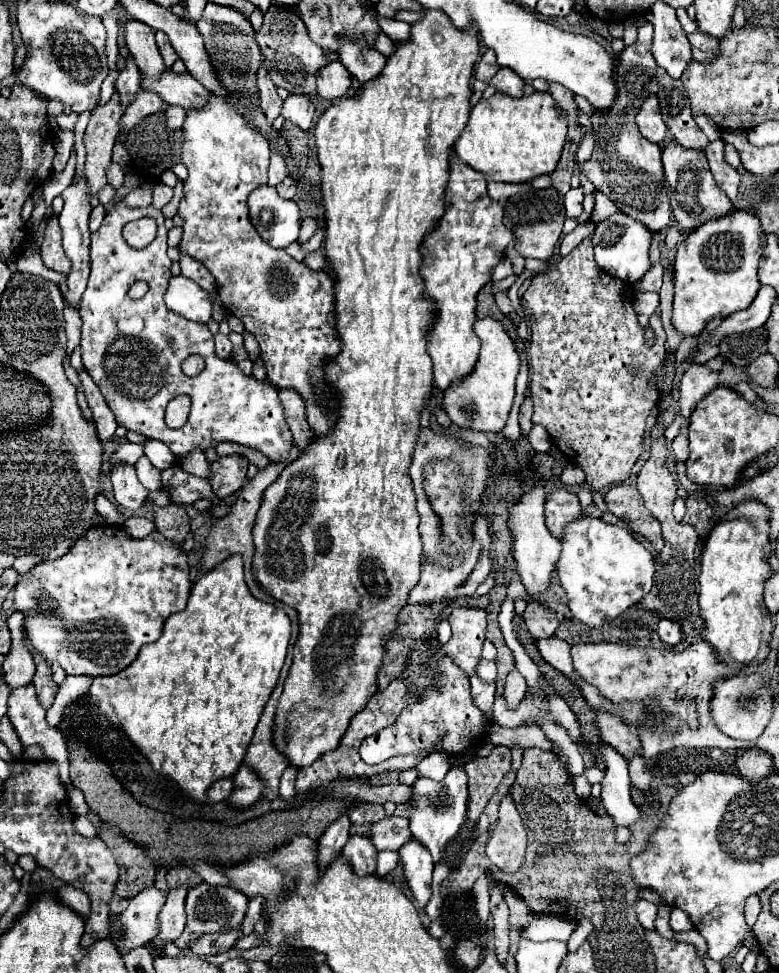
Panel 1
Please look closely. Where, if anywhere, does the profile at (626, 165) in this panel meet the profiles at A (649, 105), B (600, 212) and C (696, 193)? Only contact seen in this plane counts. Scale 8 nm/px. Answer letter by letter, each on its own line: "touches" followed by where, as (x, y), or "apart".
A: touches (637, 125)
B: touches (609, 199)
C: touches (665, 181)

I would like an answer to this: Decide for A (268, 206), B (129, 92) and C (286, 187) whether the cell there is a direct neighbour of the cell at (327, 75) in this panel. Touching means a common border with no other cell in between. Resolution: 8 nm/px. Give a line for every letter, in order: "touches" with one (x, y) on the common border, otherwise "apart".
A: apart
B: apart
C: apart

